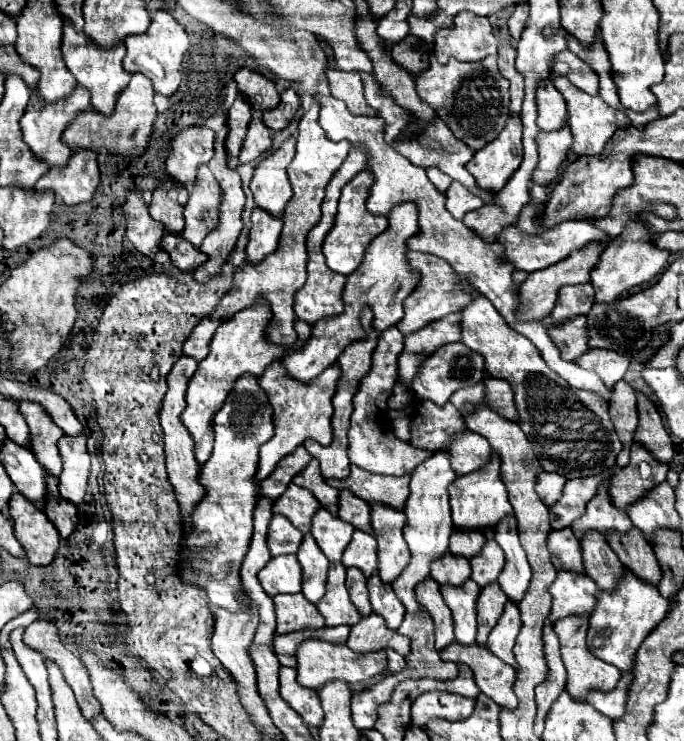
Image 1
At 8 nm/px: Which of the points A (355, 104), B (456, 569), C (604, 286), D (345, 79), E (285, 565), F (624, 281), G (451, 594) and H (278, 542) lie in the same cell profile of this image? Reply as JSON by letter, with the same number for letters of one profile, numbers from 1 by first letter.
{"A":1,"B":2,"C":3,"D":1,"E":4,"F":3,"G":5,"H":6}

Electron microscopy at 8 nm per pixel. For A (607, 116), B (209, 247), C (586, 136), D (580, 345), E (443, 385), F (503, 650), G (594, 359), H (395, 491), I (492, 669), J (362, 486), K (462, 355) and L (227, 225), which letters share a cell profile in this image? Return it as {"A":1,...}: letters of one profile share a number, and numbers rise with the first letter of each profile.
{"A":1,"B":2,"C":1,"D":3,"E":4,"F":5,"G":6,"H":7,"I":8,"J":7,"K":4,"L":2}

